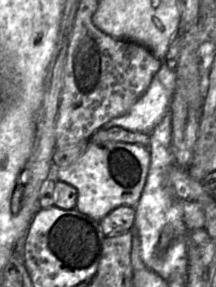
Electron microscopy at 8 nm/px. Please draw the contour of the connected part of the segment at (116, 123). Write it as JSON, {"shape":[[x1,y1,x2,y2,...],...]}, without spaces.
{"shape":[[162,63,147,91,124,115,116,117,101,129,114,127,128,131,150,134,169,111,172,94,176,86,176,72]]}

